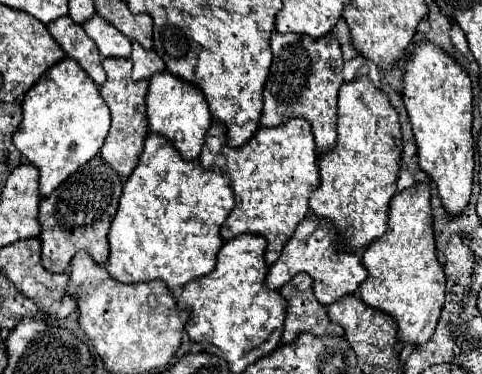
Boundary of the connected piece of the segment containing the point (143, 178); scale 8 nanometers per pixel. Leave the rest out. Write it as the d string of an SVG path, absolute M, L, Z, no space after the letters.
M149 134L139 156L137 168L125 180L123 194L119 200L117 214L109 228L109 260L107 272L121 284L139 284L161 280L167 284L169 292L183 288L193 278L201 278L213 272L217 252L223 246L223 238L219 234L221 224L227 220L229 212L233 210L233 190L225 176L219 170L205 170L201 168L199 160L185 162L179 152L173 148L169 140L159 134Z

